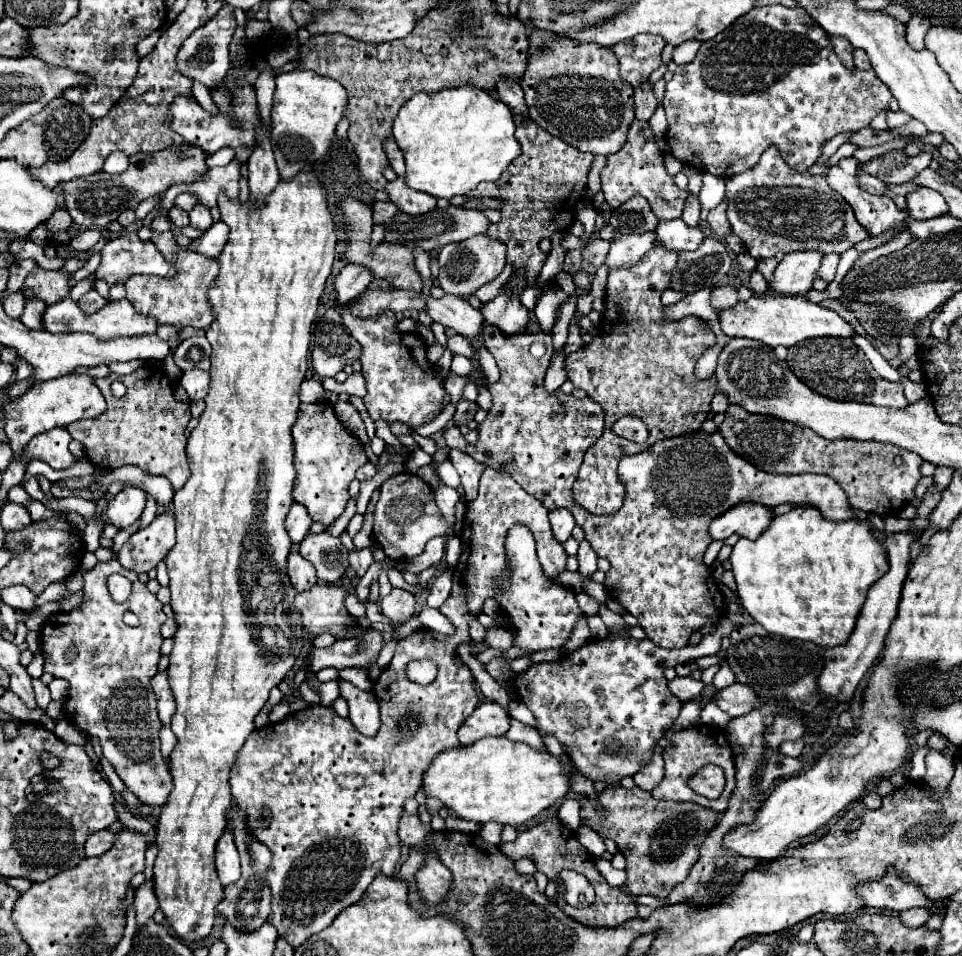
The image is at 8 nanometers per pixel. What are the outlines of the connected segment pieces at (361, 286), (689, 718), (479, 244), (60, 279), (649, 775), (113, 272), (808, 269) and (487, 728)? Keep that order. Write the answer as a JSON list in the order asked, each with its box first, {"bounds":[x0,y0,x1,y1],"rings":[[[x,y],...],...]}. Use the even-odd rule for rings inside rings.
[{"bounds":[334,265,372,305],"rings":[[[346,265],[334,279],[336,289],[336,305],[348,303],[348,299],[356,299],[372,281],[372,275],[368,269],[360,265]]]},{"bounds":[674,701,700,729],"rings":[[[688,701],[688,703],[682,707],[682,711],[680,711],[674,727],[676,727],[676,729],[688,729],[688,727],[698,725],[698,723],[700,723],[700,705],[698,705],[696,701]]]},{"bounds":[438,235,506,297],"rings":[[[474,235],[460,243],[450,243],[448,247],[442,247],[438,253],[440,287],[456,297],[472,295],[482,285],[494,281],[504,269],[504,265],[506,265],[506,247],[498,239],[490,239],[488,235]]]},{"bounds":[24,265,72,305],"rings":[[[36,265],[32,269],[32,273],[26,277],[24,287],[30,287],[35,296],[43,300],[46,305],[50,305],[66,299],[70,295],[70,291],[72,291],[70,277],[72,275],[62,269],[48,271],[48,269],[42,269],[40,265]]]},{"bounds":[634,745,664,791],"rings":[[[656,745],[652,759],[648,761],[648,765],[644,769],[640,769],[634,775],[634,781],[640,789],[652,791],[662,781],[662,777],[664,777],[664,763],[662,763],[662,755],[660,755],[660,745]]]},{"bounds":[96,231,176,285],"rings":[[[136,231],[110,239],[102,247],[102,261],[96,277],[104,279],[108,285],[114,285],[124,283],[136,273],[172,277],[176,271],[164,261],[160,251],[150,241],[142,241]]]},{"bounds":[768,251,822,295],"rings":[[[796,251],[796,253],[784,255],[778,267],[774,269],[772,281],[768,281],[768,291],[774,295],[802,295],[804,291],[812,289],[812,281],[818,277],[816,271],[820,267],[820,259],[822,259],[822,253],[818,251]]]},{"bounds":[458,701,510,745],"rings":[[[486,701],[486,703],[480,703],[474,709],[474,713],[460,725],[458,739],[462,745],[472,745],[482,737],[504,735],[508,727],[510,727],[510,717],[506,709]]]}]

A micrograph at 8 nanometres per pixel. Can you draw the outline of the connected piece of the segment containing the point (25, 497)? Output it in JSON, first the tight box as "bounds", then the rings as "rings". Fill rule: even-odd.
{"bounds":[7,485,34,507],"rings":[[[20,485],[12,487],[8,492],[7,498],[9,502],[21,505],[22,507],[28,507],[34,501]]]}

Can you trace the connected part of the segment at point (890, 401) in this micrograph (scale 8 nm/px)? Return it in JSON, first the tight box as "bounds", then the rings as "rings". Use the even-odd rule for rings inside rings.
{"bounds":[788,339,908,409],"rings":[[[814,339],[808,345],[792,345],[788,349],[788,367],[792,373],[812,387],[812,391],[838,401],[862,401],[872,405],[902,409],[908,401],[902,395],[902,385],[882,379],[868,357],[854,345],[852,339]]]}

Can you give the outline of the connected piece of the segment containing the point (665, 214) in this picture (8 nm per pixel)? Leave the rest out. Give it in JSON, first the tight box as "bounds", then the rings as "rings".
{"bounds":[602,121,686,219],"rings":[[[632,121],[632,127],[628,129],[628,141],[618,153],[612,153],[606,157],[606,167],[602,169],[602,191],[608,203],[624,203],[626,199],[632,199],[634,195],[642,195],[648,199],[654,215],[658,219],[676,219],[682,215],[686,191],[678,189],[672,181],[672,177],[664,169],[662,155],[656,147],[654,133],[648,127],[648,121]]]}

